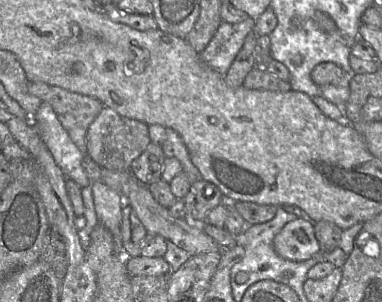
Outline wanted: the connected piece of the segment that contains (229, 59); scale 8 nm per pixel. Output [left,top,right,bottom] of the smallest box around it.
[200,17,256,76]

